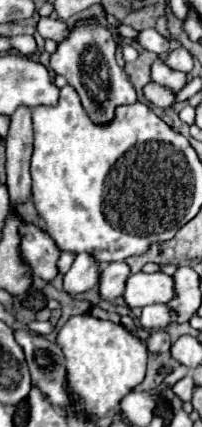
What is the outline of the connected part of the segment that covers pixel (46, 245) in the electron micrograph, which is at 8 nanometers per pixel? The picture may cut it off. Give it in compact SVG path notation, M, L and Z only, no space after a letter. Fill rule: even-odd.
M33 224L21 226L21 256L41 280L51 282L59 274L57 270L59 254L61 250L49 238L47 232Z

